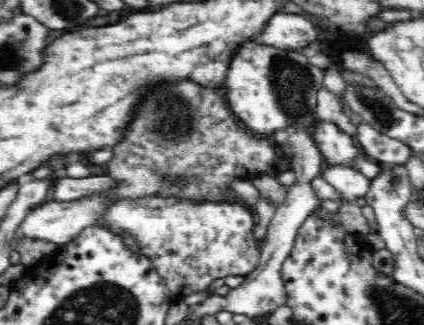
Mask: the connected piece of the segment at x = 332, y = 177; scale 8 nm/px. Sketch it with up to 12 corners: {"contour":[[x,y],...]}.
{"contour":[[324,165],[321,177],[338,193],[335,207],[365,198],[368,180]]}

